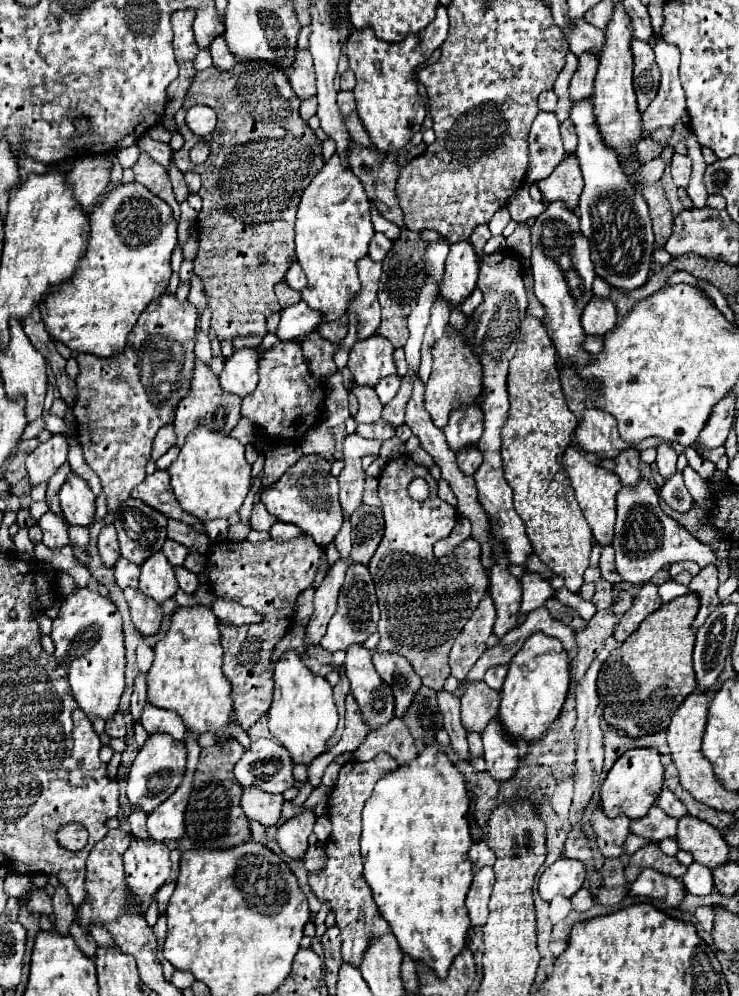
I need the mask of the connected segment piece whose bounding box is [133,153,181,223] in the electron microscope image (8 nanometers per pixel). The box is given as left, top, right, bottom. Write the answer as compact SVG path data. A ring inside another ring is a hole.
M141 153L139 161L133 167L133 171L135 171L135 181L145 185L157 197L161 197L173 209L173 215L175 215L175 219L179 223L181 211L179 211L179 203L173 197L173 189L171 189L171 181L169 181L167 169L157 165L157 161L153 161L147 153Z

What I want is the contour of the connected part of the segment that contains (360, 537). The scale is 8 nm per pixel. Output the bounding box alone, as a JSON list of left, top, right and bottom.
[351,505,383,565]

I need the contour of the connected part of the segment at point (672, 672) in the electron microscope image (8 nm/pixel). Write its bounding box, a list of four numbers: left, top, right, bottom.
[597,593,699,737]

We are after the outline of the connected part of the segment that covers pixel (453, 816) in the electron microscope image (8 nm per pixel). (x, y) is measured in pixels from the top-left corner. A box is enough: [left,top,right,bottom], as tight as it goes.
[361,745,473,979]

